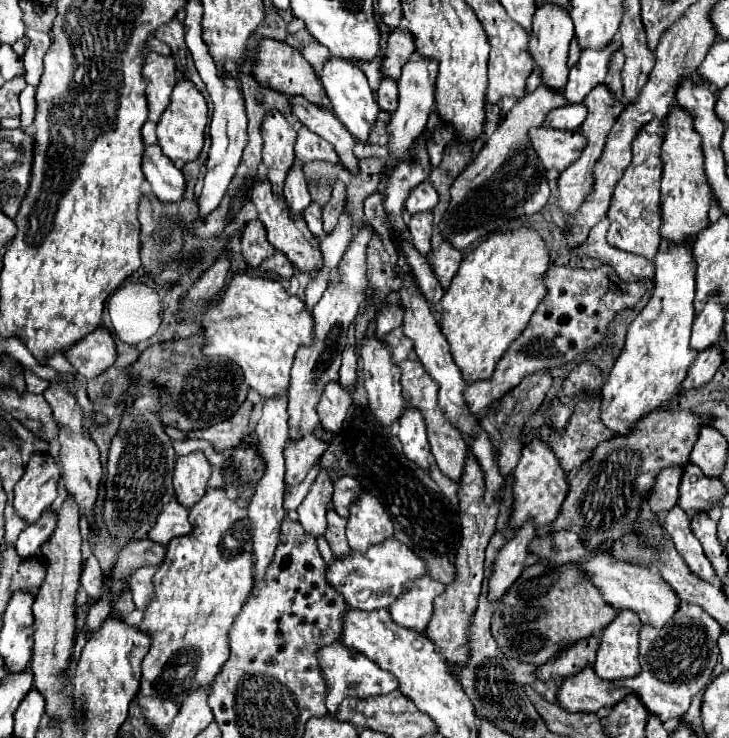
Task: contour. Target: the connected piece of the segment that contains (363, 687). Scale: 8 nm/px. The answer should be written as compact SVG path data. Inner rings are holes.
M339 642L323 646L317 652L317 660L319 660L321 674L325 676L325 682L327 682L327 710L329 710L329 714L331 714L331 706L339 706L339 702L347 696L369 698L369 696L389 694L399 688L399 682L397 682L397 678L393 678L393 674L381 670L377 664L371 664L371 660L365 658L361 652L345 648Z

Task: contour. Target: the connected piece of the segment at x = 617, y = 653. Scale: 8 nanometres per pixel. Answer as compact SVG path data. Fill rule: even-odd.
M621 610L603 630L595 660L595 672L605 680L631 678L639 674L639 628L641 620L631 610Z

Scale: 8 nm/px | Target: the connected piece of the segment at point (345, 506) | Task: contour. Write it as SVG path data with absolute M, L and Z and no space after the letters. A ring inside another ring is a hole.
M343 476L343 478L335 480L333 484L335 484L335 490L333 490L333 496L331 496L333 510L339 516L347 518L351 502L361 494L361 484L355 478L349 478L349 476Z

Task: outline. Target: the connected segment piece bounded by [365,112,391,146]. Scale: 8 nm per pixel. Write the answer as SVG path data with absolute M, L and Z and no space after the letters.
M381 112L379 114L379 118L377 118L377 122L373 126L373 134L369 134L369 142L365 142L365 144L377 144L377 146L385 146L387 144L389 136L387 136L385 128L387 128L389 118L391 118L389 112Z

